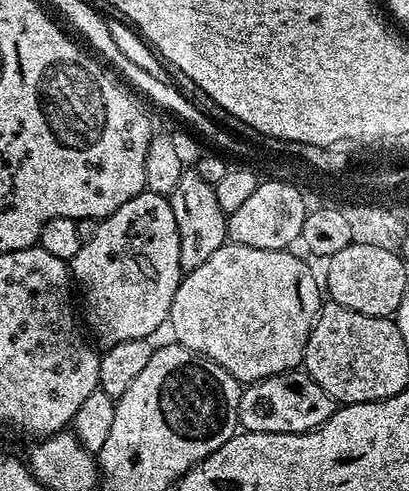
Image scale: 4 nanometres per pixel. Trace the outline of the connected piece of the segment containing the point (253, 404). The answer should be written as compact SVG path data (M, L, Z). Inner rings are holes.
M302 369L252 382L239 395L239 425L248 434L308 434L335 414L337 403Z

